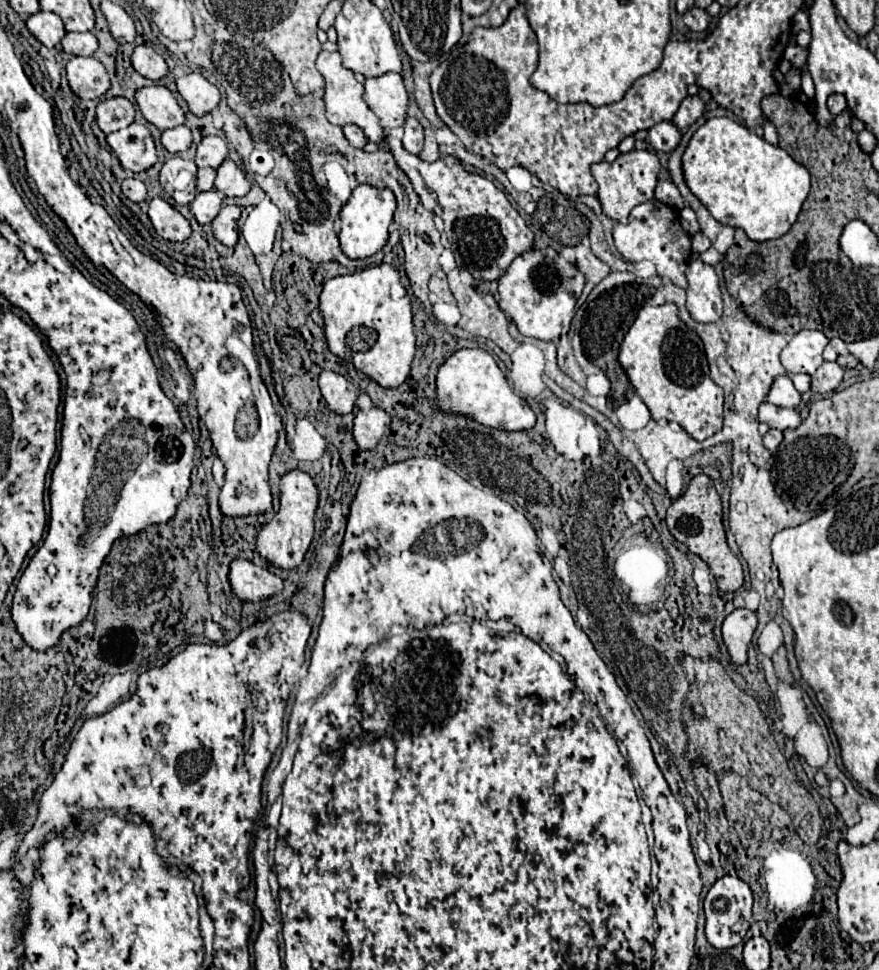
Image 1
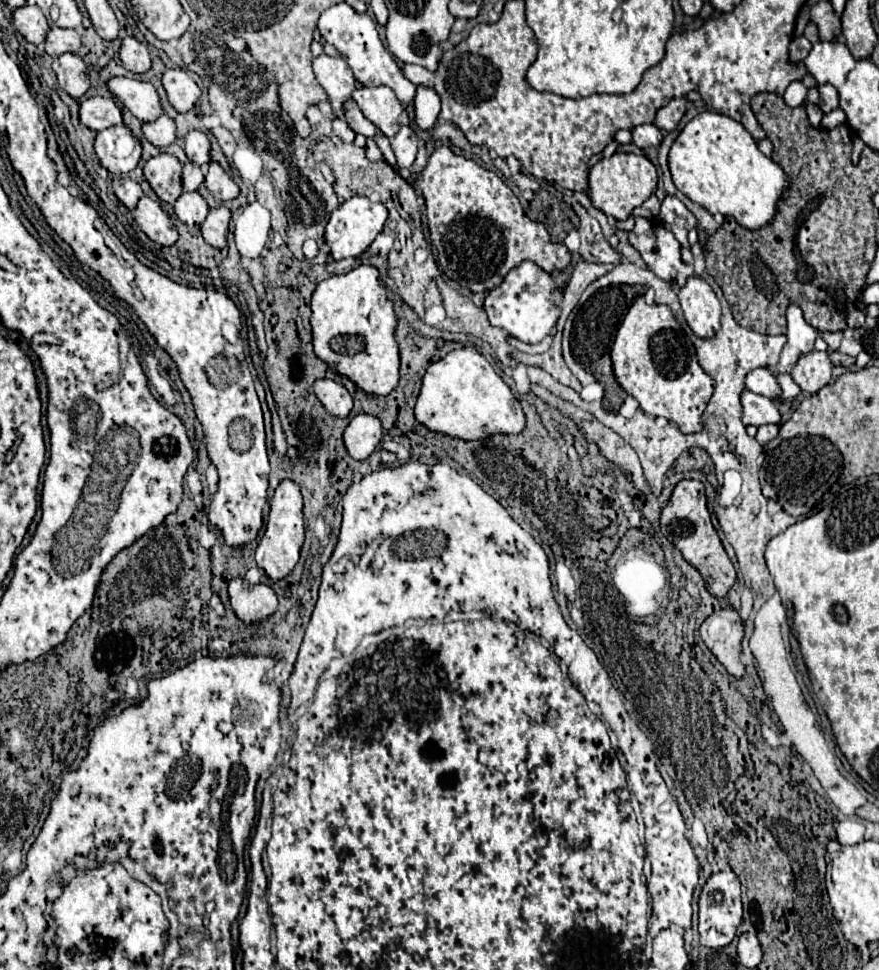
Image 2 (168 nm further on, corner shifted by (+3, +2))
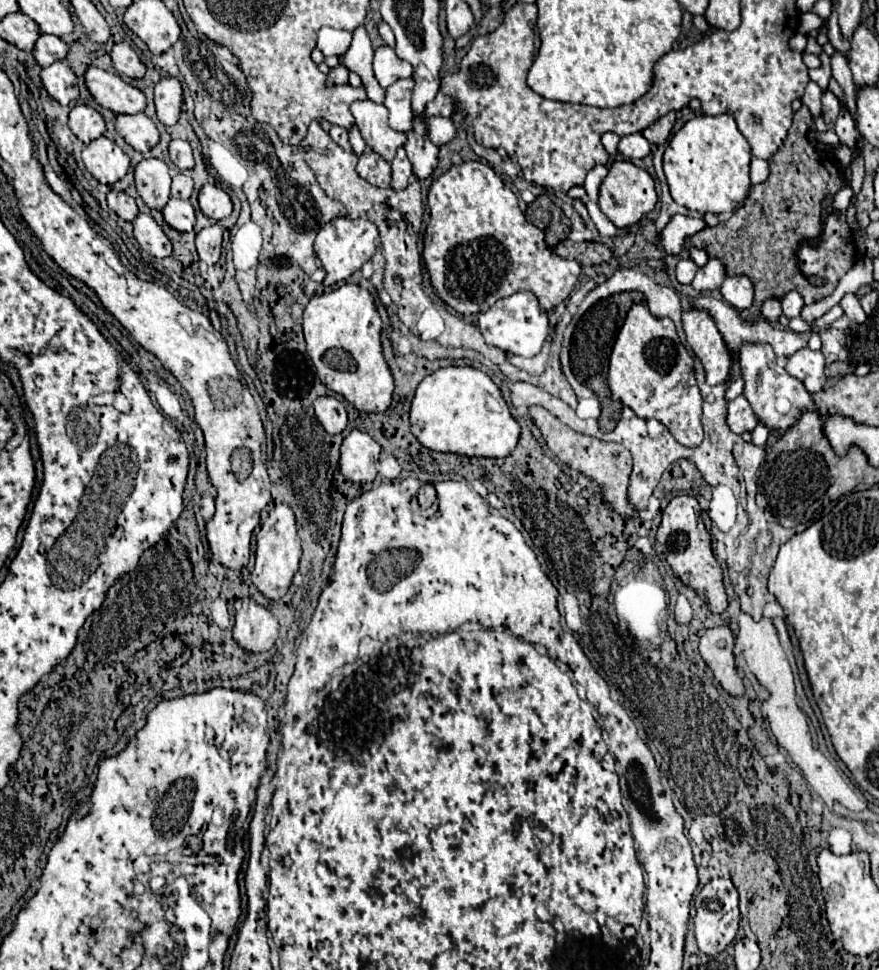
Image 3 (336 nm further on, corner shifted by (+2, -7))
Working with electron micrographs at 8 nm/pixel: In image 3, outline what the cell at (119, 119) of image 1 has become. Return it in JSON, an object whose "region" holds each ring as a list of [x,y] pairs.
{"region":[[[78,104],[70,110],[68,126],[84,144],[90,144],[92,140],[100,138],[106,132],[106,122],[102,114],[84,104]]]}

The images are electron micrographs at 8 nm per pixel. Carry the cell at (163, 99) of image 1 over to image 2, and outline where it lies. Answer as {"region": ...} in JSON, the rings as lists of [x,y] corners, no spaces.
{"region":[[[111,77],[107,81],[107,89],[139,121],[155,121],[163,113],[159,95],[151,83],[129,77]]]}

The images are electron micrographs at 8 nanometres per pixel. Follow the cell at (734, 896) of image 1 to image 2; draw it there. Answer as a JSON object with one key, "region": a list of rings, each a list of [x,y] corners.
{"region":[[[721,871],[713,873],[707,883],[701,889],[699,895],[699,937],[701,945],[719,949],[723,945],[729,945],[735,937],[735,931],[741,923],[741,883],[733,871]]]}

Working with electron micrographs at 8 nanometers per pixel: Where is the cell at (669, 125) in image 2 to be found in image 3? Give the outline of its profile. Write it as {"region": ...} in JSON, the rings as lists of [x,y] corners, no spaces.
{"region":[[[670,112],[666,116],[662,116],[660,120],[656,120],[652,126],[648,126],[642,134],[648,142],[660,146],[660,144],[666,144],[666,140],[670,138],[670,132],[672,132],[672,126],[676,122],[676,112]]]}

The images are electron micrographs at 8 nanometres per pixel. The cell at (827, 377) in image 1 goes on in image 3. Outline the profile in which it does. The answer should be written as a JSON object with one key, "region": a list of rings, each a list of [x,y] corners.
{"region":[[[810,348],[798,350],[796,354],[792,354],[788,358],[786,364],[786,372],[794,378],[798,378],[800,382],[804,382],[806,390],[810,394],[820,392],[826,384],[826,374],[824,374],[824,356],[822,352],[812,352]]]}

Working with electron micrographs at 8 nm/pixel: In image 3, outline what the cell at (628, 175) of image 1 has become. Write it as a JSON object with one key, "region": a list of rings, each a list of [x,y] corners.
{"region":[[[620,160],[614,162],[610,166],[608,176],[604,178],[604,182],[600,184],[600,194],[598,194],[598,206],[604,212],[604,216],[616,226],[616,228],[626,228],[626,226],[634,226],[644,214],[648,214],[650,210],[654,210],[656,204],[656,190],[654,190],[654,178],[634,166],[628,160]]]}

